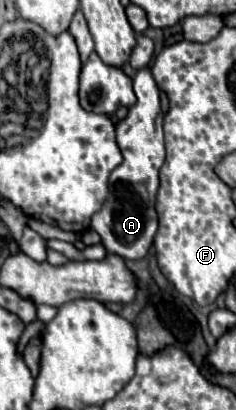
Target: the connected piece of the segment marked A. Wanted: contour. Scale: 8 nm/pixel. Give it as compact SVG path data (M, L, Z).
M139 69L133 77L137 103L115 127L117 145L123 153L123 163L109 177L109 197L103 207L91 217L91 229L101 237L101 245L109 255L123 259L143 259L157 233L155 193L159 187L159 167L165 161L163 143L163 113L159 105L159 89L149 69Z

